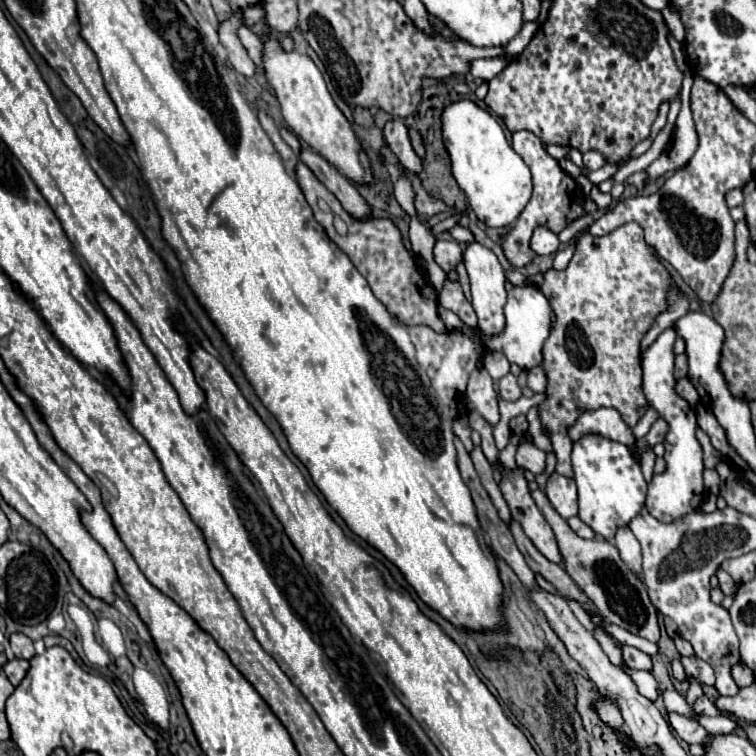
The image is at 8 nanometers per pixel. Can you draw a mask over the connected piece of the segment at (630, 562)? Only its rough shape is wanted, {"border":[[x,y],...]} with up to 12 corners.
{"border":[[620,527],[614,545],[632,573],[642,579],[642,553],[628,527]]}

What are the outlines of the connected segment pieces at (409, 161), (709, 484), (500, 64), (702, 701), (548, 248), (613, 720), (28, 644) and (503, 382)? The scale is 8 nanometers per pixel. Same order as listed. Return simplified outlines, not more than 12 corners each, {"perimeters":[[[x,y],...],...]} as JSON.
{"perimeters":[[[400,119],[384,125],[384,139],[398,161],[420,173],[408,127]],[[716,469],[704,471],[704,485],[708,493],[718,493],[720,475]],[[476,59],[470,73],[476,79],[490,81],[504,67],[506,59]],[[704,695],[696,699],[696,715],[718,715],[720,709]],[[536,227],[530,249],[536,255],[556,253],[558,235]],[[602,695],[592,705],[598,719],[614,729],[624,749],[632,737],[624,729],[624,719],[616,699]],[[24,633],[10,635],[10,647],[18,659],[34,655],[34,643]],[[512,373],[500,379],[500,397],[518,401],[522,391]]]}

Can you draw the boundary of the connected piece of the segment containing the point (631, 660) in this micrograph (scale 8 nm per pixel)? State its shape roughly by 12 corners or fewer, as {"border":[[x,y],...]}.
{"border":[[624,647],[624,661],[632,669],[652,671],[646,653]]}

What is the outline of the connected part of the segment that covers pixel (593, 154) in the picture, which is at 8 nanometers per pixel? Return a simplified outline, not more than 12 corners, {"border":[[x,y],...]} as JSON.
{"border":[[598,151],[584,153],[588,169],[600,169],[606,165],[606,157]]}

